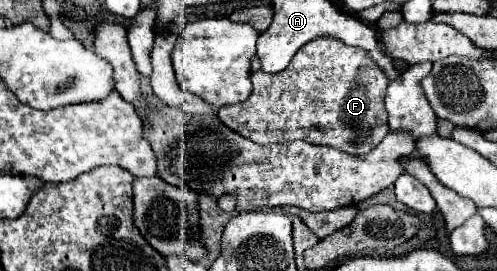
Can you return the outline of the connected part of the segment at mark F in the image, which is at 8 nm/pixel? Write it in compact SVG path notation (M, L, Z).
M314 38L302 46L288 68L280 74L252 72L254 90L246 102L236 106L224 106L218 110L218 118L232 130L240 132L244 138L250 138L256 144L290 144L294 140L304 140L310 144L330 146L348 154L368 154L376 148L382 138L388 134L388 114L384 110L384 94L388 78L384 72L372 64L364 50L354 50L344 46L336 38Z

